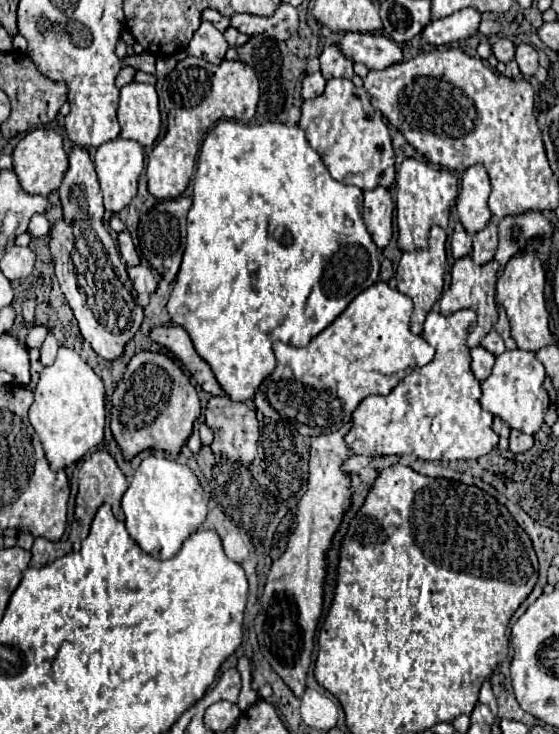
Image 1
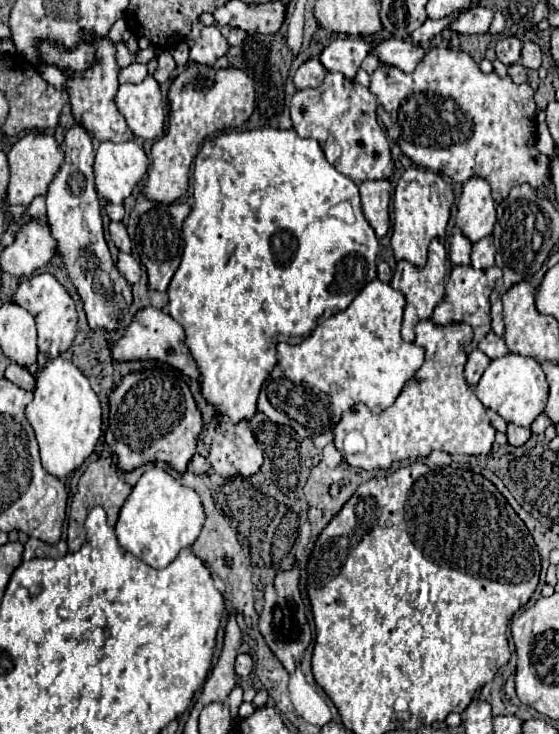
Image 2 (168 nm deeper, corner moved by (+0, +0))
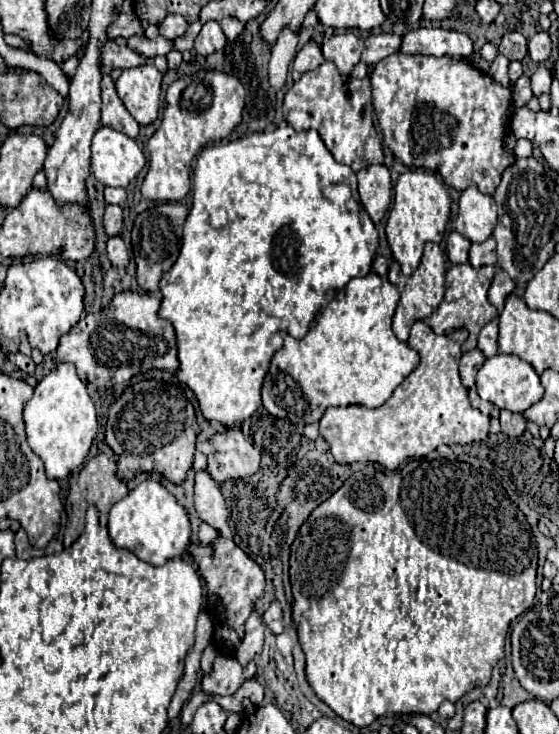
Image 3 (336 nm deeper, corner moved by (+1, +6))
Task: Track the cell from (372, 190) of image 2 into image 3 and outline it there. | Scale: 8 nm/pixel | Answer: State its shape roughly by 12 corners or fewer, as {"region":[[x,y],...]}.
{"region":[[384,165],[358,173],[358,193],[374,223],[392,201]]}

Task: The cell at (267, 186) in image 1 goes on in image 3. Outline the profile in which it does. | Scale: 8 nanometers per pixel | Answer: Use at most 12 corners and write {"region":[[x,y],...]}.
{"region":[[316,131],[204,147],[160,281],[208,421],[256,413],[378,231]]}

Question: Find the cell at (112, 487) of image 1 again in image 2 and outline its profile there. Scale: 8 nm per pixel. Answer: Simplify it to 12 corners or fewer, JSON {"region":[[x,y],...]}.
{"region":[[93,461],[81,475],[85,507],[101,505],[117,523],[131,487],[113,461]]}

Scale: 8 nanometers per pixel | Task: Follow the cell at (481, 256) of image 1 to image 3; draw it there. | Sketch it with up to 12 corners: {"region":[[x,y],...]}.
{"region":[[496,241],[472,243],[470,265],[496,263]]}

